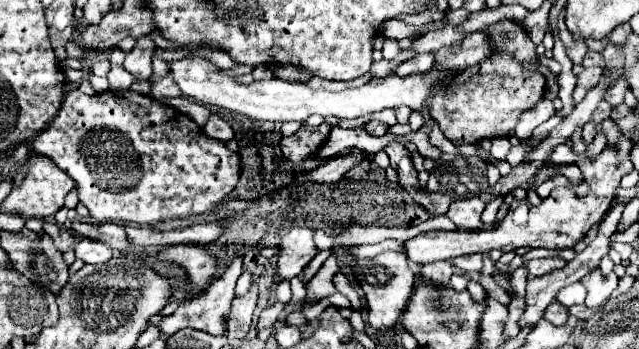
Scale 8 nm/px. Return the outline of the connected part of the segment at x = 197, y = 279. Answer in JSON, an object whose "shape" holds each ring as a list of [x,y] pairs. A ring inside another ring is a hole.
{"shape":[[[176,245],[170,247],[166,251],[160,253],[166,261],[178,263],[186,269],[188,277],[190,277],[190,285],[188,285],[188,293],[190,295],[198,295],[200,291],[206,289],[208,279],[216,273],[216,259],[202,251],[202,249],[194,249],[194,247],[186,247],[186,245]]]}

